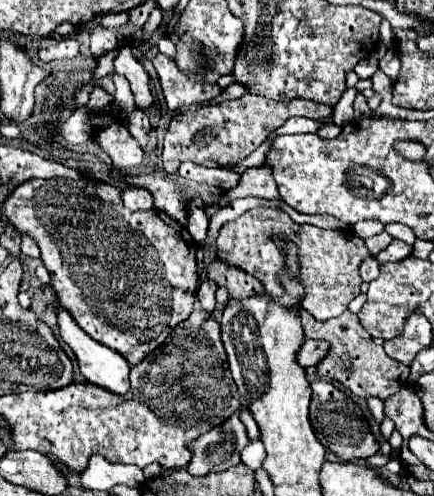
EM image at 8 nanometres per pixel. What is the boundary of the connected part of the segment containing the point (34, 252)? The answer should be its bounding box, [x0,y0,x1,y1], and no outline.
[22,235,40,259]

